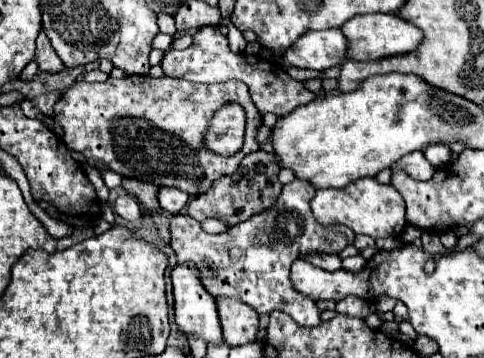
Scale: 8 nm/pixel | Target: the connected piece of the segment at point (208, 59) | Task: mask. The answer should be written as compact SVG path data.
M202 26L194 34L194 40L186 50L170 48L162 60L162 70L170 78L182 78L188 82L214 84L214 82L226 82L226 80L240 80L248 86L250 96L252 96L260 116L270 112L280 118L280 116L290 114L296 106L306 104L304 82L290 78L280 64L270 64L270 62L266 62L258 56L250 56L246 52L240 52L240 54L232 52L226 42L226 36L216 26Z

